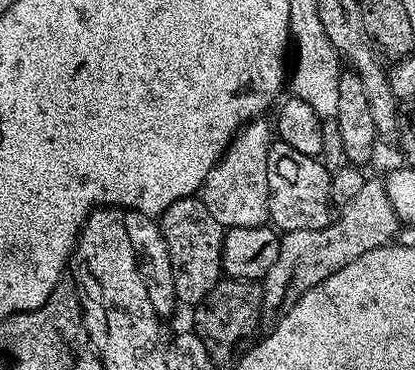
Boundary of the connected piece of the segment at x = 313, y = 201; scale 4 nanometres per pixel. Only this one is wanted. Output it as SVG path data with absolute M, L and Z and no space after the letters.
M275 139L271 142L271 150L267 156L267 170L269 171L267 215L270 224L276 230L320 229L333 220L333 206L329 199L331 174L319 157L301 155L301 151L293 151L289 143Z

